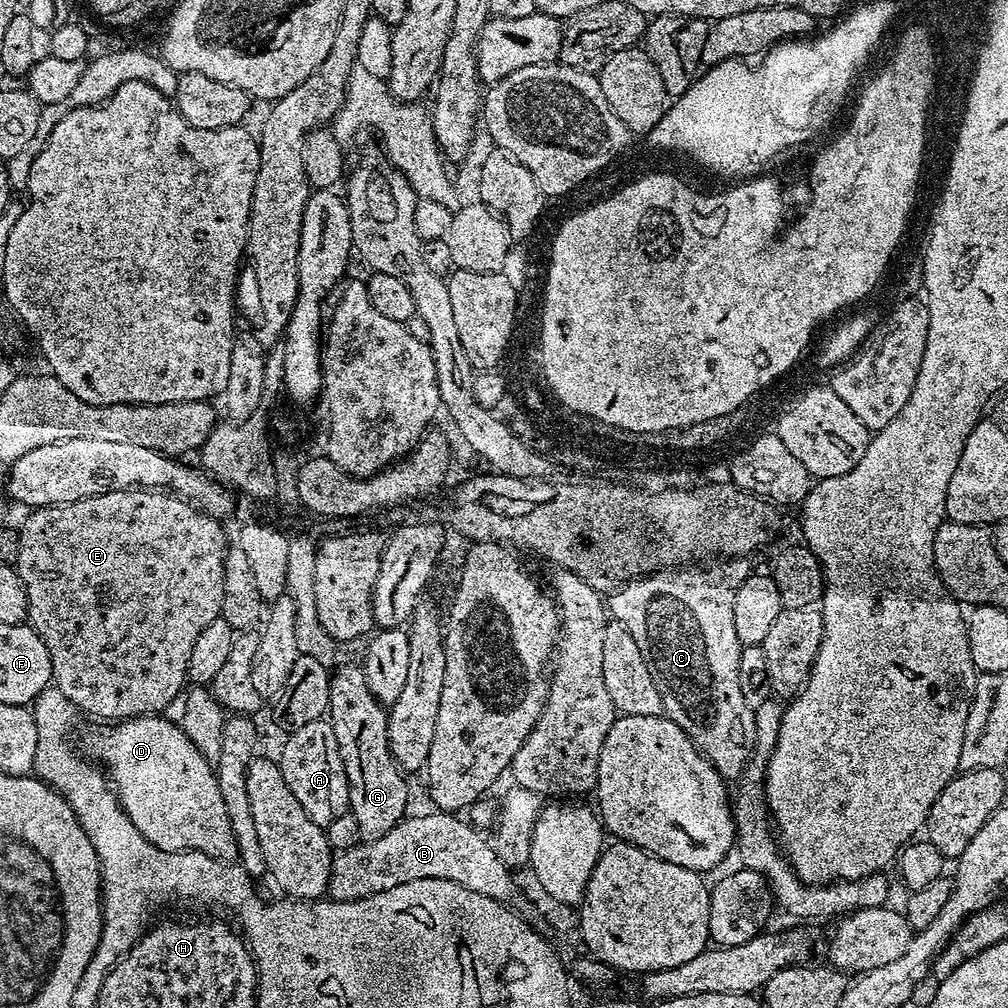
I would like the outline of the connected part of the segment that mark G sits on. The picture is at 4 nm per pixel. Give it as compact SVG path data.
M344 664L331 673L330 679L327 715L346 774L348 807L354 822L358 822L361 841L365 844L378 842L378 838L390 834L409 811L408 784L404 781L407 779L393 764L388 750L388 712L370 694L363 667Z

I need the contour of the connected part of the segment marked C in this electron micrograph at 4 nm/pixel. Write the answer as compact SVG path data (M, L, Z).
M724 558L712 562L709 568L680 566L675 570L653 571L620 585L607 597L606 608L611 619L629 632L645 660L649 676L661 696L663 715L673 720L700 749L704 759L714 765L725 781L735 781L750 759L750 728L744 725L744 715L750 710L742 702L738 690L738 662L742 646L734 634L734 594L750 575L749 561L744 558Z

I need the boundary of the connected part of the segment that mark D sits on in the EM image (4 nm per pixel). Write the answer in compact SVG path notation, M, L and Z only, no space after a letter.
M160 714L131 716L128 720L100 726L104 728L90 733L84 740L87 755L102 766L125 814L146 842L164 852L201 852L211 860L235 861L236 838L230 826L230 814L226 814L226 802L222 802L222 790L218 790L213 765L195 748L179 723L164 718Z

